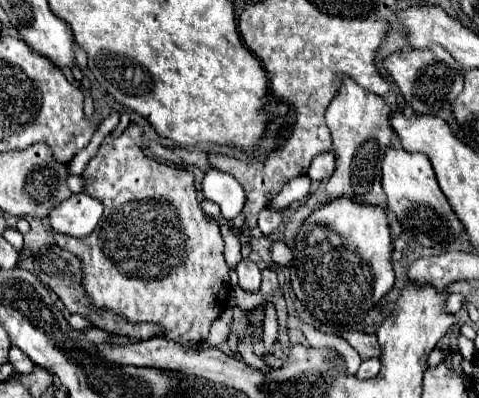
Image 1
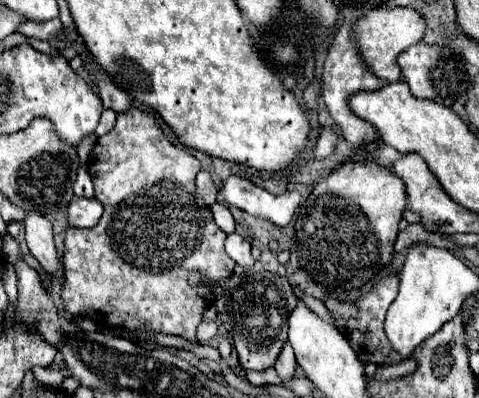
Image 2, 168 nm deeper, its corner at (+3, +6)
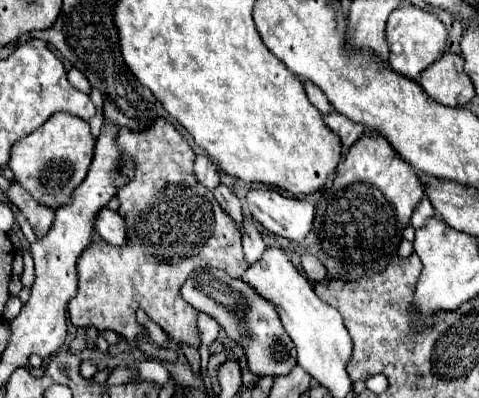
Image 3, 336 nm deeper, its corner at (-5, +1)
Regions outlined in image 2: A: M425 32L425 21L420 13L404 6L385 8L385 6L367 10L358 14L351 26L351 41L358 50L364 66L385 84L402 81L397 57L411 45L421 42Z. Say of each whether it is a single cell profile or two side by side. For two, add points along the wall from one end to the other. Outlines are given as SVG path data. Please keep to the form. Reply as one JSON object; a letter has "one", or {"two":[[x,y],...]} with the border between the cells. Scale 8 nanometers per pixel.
{"A":"one"}

